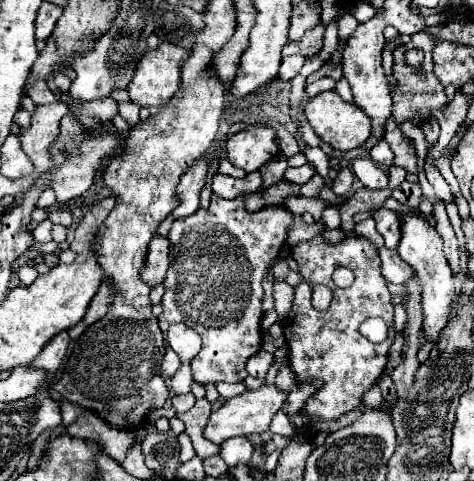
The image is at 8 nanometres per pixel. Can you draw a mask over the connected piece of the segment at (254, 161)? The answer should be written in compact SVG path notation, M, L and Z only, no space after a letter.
M249 125L227 139L227 159L247 173L275 157L279 157L277 131L269 125Z

